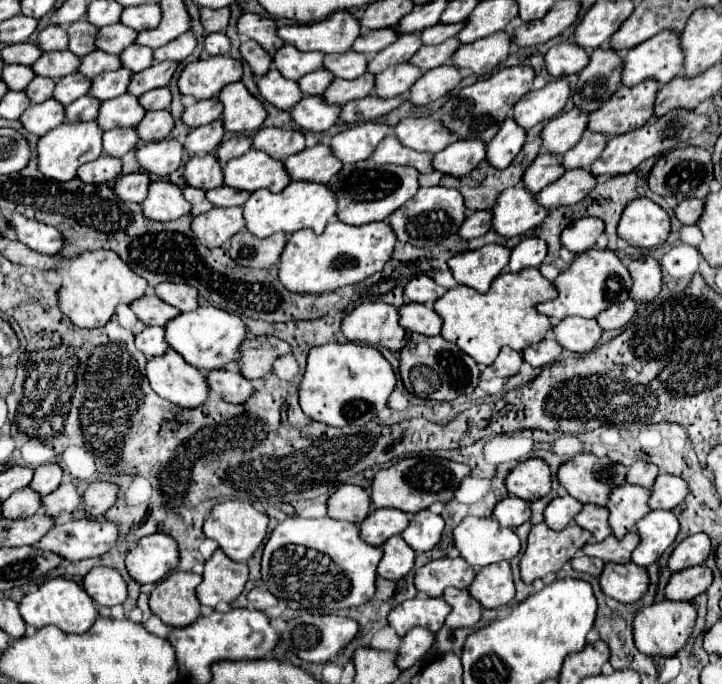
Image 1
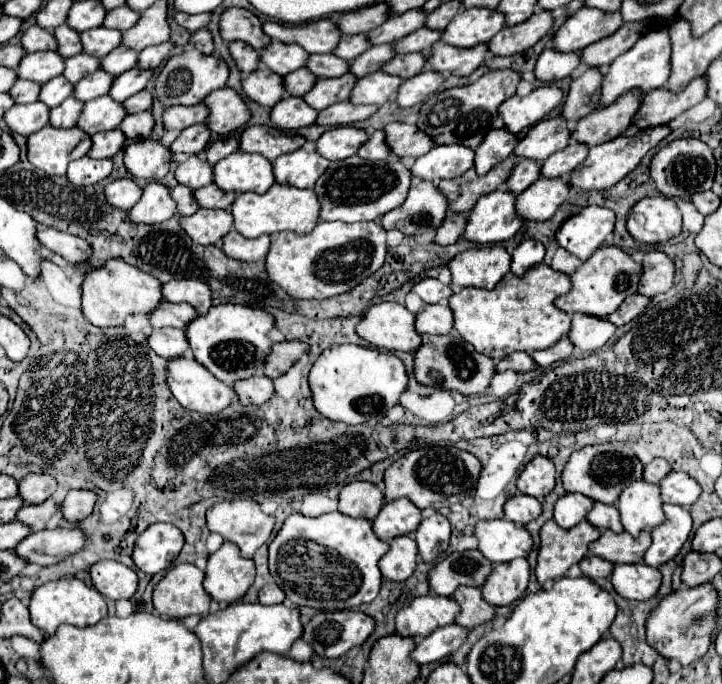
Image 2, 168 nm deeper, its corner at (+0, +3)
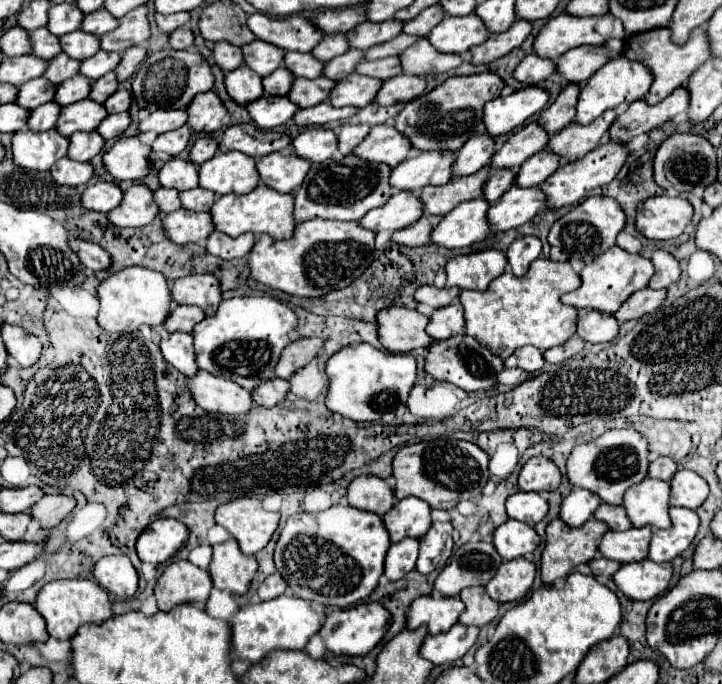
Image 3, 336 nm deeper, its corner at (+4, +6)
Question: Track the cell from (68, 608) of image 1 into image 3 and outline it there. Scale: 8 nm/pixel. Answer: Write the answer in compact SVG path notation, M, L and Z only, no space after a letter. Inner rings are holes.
M89 579L51 581L39 591L33 605L43 615L43 619L47 621L47 633L55 639L61 639L61 641L69 641L81 625L103 623L113 615L107 591L99 583L89 581Z

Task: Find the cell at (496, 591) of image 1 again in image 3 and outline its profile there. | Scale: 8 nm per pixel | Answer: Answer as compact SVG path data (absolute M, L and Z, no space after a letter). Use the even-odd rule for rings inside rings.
M525 557L503 561L501 567L497 569L497 575L493 577L493 581L489 581L485 589L499 603L521 601L531 589L535 573L537 573L535 563L531 563Z

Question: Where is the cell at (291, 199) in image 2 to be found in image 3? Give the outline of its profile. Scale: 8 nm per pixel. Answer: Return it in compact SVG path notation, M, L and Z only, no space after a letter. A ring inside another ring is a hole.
M259 183L251 193L247 195L235 195L235 193L229 193L229 195L223 195L219 197L211 211L211 221L215 225L215 231L221 231L229 237L239 237L241 233L255 233L255 229L259 231L267 231L265 235L273 237L273 239L289 239L293 235L293 229L295 229L295 221L293 221L293 195L283 195L283 193L277 193L275 189ZM269 229L281 229L281 231L273 231L269 233Z

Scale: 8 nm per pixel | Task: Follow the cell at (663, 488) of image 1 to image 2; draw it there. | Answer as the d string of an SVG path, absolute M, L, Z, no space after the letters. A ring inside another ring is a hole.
M669 472L661 482L661 500L669 504L679 504L679 506L691 506L697 496L701 494L699 484L685 472Z

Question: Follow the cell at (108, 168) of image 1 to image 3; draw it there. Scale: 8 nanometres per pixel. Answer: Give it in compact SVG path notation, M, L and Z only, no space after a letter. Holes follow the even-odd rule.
M63 157L57 163L53 163L53 169L49 171L59 185L69 185L69 187L85 185L93 177L91 163L77 163L71 161L69 157Z

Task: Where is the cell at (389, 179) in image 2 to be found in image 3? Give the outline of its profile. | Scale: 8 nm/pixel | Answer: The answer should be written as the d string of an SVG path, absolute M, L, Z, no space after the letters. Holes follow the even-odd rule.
M335 155L329 161L315 163L301 187L295 191L295 211L297 223L309 219L335 219L335 221L359 221L367 211L383 205L391 195L389 185L391 167L363 161L353 155Z

